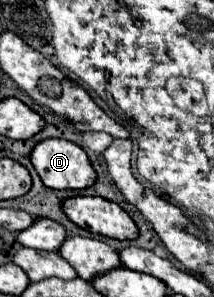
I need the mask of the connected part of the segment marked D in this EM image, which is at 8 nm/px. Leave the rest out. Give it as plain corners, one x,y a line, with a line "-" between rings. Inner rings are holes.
51,138
39,142
33,148
31,162
43,184
53,190
83,190
97,180
85,150
69,140

